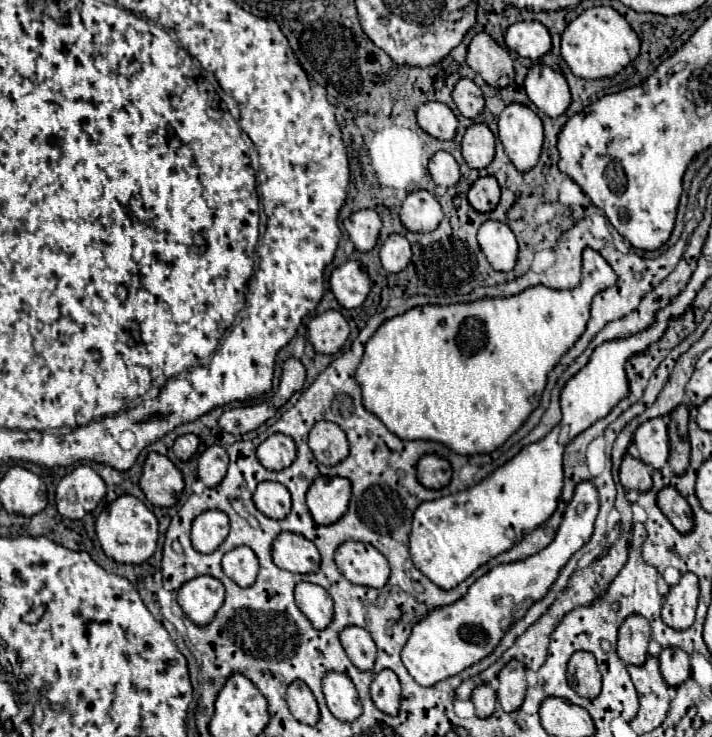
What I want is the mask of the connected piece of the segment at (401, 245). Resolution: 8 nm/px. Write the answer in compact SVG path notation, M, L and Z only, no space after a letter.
M391 234L381 246L381 264L387 272L401 272L411 262L411 246L405 236Z

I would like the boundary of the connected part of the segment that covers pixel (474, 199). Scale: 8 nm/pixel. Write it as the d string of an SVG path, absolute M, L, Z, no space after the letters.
M493 176L479 178L471 188L469 188L469 204L477 212L491 212L499 204L499 184Z

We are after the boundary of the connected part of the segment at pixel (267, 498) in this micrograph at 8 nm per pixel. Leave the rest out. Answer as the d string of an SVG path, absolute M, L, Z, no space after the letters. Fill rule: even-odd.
M263 482L257 486L253 502L261 514L281 520L291 512L291 494L279 482Z

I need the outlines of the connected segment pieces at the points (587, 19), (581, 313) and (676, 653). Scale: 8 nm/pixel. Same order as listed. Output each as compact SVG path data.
M597 6L577 16L561 36L561 56L577 78L601 80L613 78L625 66L629 66L639 54L639 38L627 24L627 20L611 6Z
M587 248L583 252L583 280L573 290L551 290L547 286L535 286L535 288L527 288L527 292L521 292L519 296L511 296L511 298L483 298L483 300L477 300L471 304L451 304L451 306L421 306L421 308L413 308L401 316L395 316L395 318L383 322L379 326L379 330L371 336L371 340L365 346L365 354L359 362L355 378L357 378L361 392L363 392L363 406L371 414L375 414L387 426L387 430L393 432L401 440L433 440L433 442L445 444L447 448L451 448L453 452L463 454L463 456L491 454L511 434L515 434L521 428L521 424L531 416L531 412L539 406L539 396L547 386L549 372L559 364L561 356L585 332L585 324L589 320L589 308L591 308L593 296L597 292L613 286L615 282L617 282L617 274L613 272L613 268L603 260L603 256L599 252Z
M665 648L661 652L659 664L661 664L661 674L663 674L665 682L673 688L683 684L691 676L689 656L687 656L687 652L683 652L679 648Z

